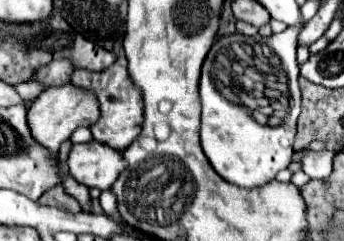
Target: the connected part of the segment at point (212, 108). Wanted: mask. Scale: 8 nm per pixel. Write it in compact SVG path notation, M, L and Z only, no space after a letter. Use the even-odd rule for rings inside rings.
M293 27L293 29L285 29L279 35L269 35L265 37L265 45L281 59L281 67L287 73L289 79L289 115L285 117L285 121L277 127L269 127L269 125L259 125L257 121L253 121L251 113L247 107L239 107L239 105L229 105L229 101L225 101L225 97L215 89L209 71L205 69L201 75L201 147L203 153L207 155L211 167L229 183L243 187L243 189L255 189L261 187L269 181L275 179L275 175L281 169L287 169L287 165L291 163L293 157L293 139L295 139L295 125L297 125L297 117L299 117L299 103L301 103L301 91L299 91L299 67L297 67L297 59L295 59L295 51L297 51L297 33L301 31L301 27Z

